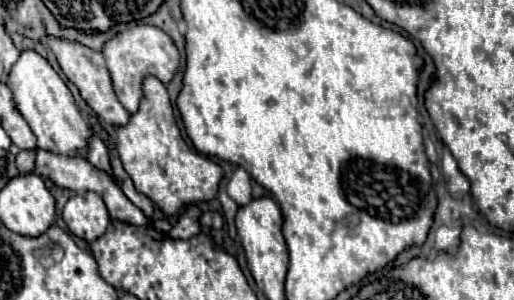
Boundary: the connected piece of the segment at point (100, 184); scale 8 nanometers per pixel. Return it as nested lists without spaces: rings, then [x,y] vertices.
[[[39,149],[37,151],[37,157],[35,157],[35,169],[31,171],[33,175],[39,175],[43,179],[49,179],[51,183],[55,183],[57,187],[65,187],[65,189],[71,189],[71,191],[81,191],[81,189],[87,189],[87,191],[95,191],[99,193],[103,199],[105,199],[105,205],[107,205],[107,211],[111,217],[115,217],[117,221],[125,221],[125,223],[131,223],[131,225],[147,225],[147,219],[145,215],[123,195],[121,187],[105,173],[105,171],[99,171],[95,169],[87,159],[81,159],[81,157],[63,157],[63,155],[53,155],[49,151],[43,151]]]

